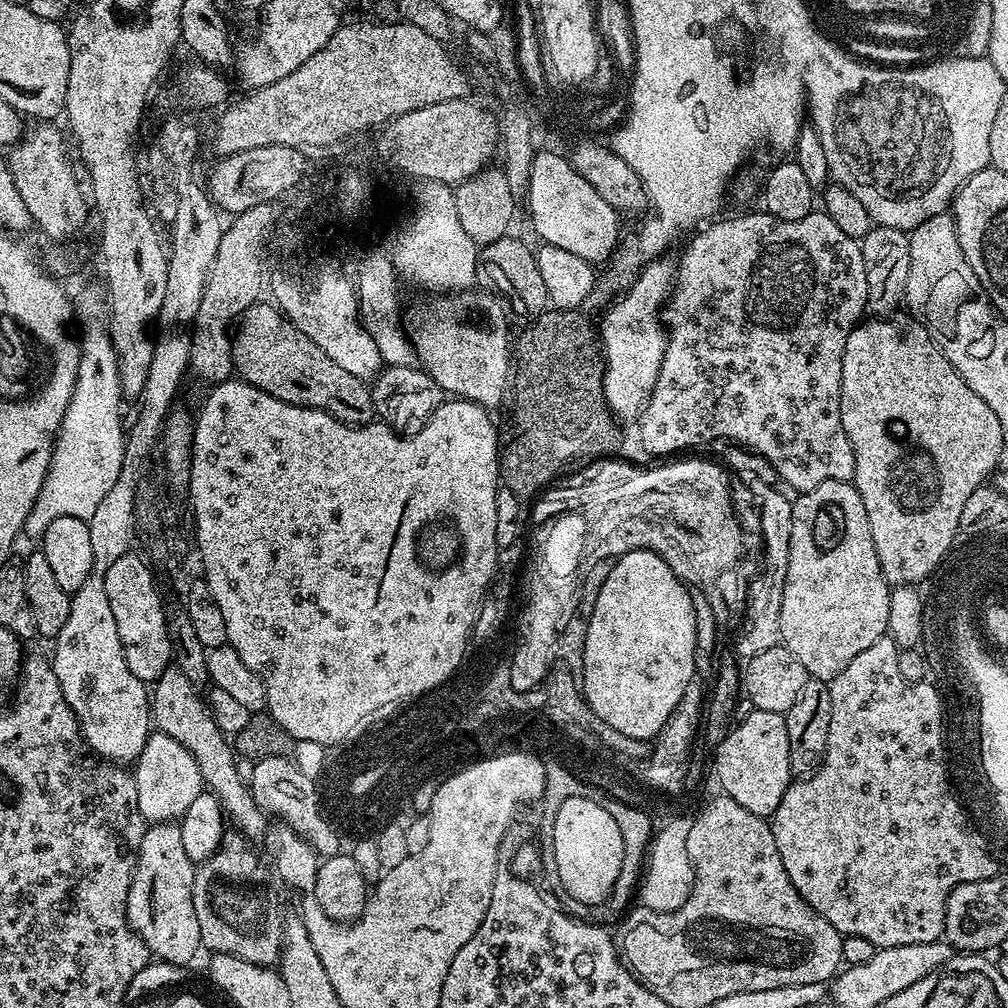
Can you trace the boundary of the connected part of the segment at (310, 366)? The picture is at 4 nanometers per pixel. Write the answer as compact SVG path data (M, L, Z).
M257 302L249 306L244 314L239 317L234 328L234 335L231 337L233 366L235 375L255 388L262 389L266 394L278 398L283 404L297 404L307 408L317 408L343 424L371 424L374 420L374 409L372 407L372 389L365 381L359 380L339 367L317 345L312 342L306 334L296 329L287 316L281 312L275 303Z

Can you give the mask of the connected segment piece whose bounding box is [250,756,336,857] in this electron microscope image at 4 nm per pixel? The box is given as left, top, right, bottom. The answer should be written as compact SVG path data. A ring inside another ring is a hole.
M287 756L262 758L255 763L254 776L250 783L254 802L258 802L258 806L269 817L280 816L276 818L294 829L321 857L332 852L333 848L336 848L336 838L328 832L323 821L316 815L312 786L304 776L296 772L300 764Z

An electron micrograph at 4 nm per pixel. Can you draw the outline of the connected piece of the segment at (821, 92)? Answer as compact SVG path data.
M954 57L952 59L935 59L931 62L917 63L915 66L881 66L875 62L865 62L856 58L853 64L848 60L840 60L840 64L820 64L820 68L812 68L812 76L808 76L805 84L808 91L808 101L811 115L816 117L810 121L811 127L820 135L822 150L826 150L826 166L829 177L840 184L858 202L862 202L866 214L870 214L873 225L896 227L903 230L917 228L926 218L937 216L940 212L948 212L956 192L974 174L991 165L990 158L990 126L994 126L994 117L998 115L998 106L1002 106L1002 98L1006 94L1006 82L994 70L991 60L987 58Z

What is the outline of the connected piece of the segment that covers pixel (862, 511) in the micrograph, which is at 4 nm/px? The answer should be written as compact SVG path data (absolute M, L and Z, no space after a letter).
M842 480L822 482L822 486L814 486L814 490L801 492L792 500L792 525L790 526L790 566L786 570L786 582L782 590L782 614L780 615L780 644L806 666L809 677L825 682L832 681L842 674L846 666L856 655L862 654L869 646L874 646L878 638L886 635L890 618L890 598L892 593L888 580L882 574L882 566L878 562L878 550L874 550L874 538L870 534L870 518L866 518L866 506L862 506L862 498L858 494L855 483Z

